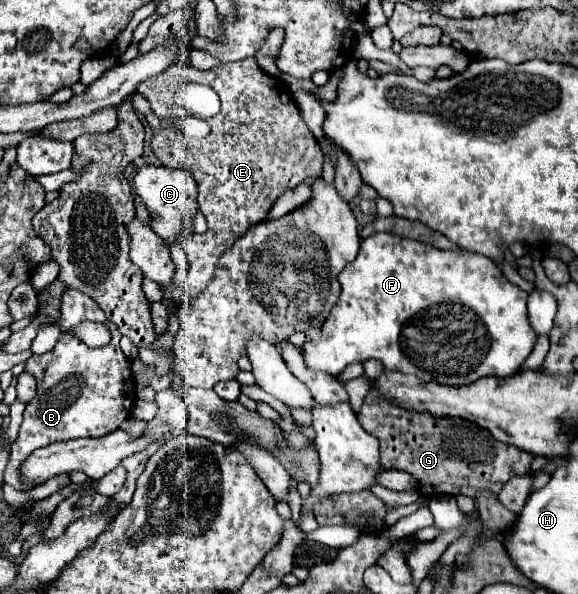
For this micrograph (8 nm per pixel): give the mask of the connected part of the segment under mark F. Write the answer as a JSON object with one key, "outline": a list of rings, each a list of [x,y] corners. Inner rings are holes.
{"outline":[[[375,233],[375,235],[361,241],[361,249],[359,249],[357,259],[351,265],[347,265],[339,273],[337,279],[341,283],[341,297],[339,297],[337,305],[331,309],[331,313],[329,313],[329,317],[323,325],[321,339],[319,341],[305,341],[301,345],[303,351],[305,351],[307,367],[315,369],[315,371],[325,371],[333,377],[339,377],[345,371],[347,365],[365,363],[367,359],[379,359],[383,363],[385,371],[415,375],[425,383],[435,381],[435,383],[443,383],[443,385],[451,385],[451,387],[461,387],[461,385],[469,385],[469,383],[473,383],[481,377],[491,377],[491,375],[493,377],[511,377],[511,375],[515,375],[519,371],[519,367],[523,365],[523,361],[529,357],[529,353],[533,351],[535,341],[537,341],[537,335],[533,333],[533,329],[527,323],[527,293],[521,291],[517,285],[509,283],[503,277],[501,269],[491,259],[487,259],[483,255],[477,255],[477,253],[441,251],[441,249],[435,249],[431,245],[407,239],[407,237],[397,237],[397,235],[391,235],[391,233]]]}

